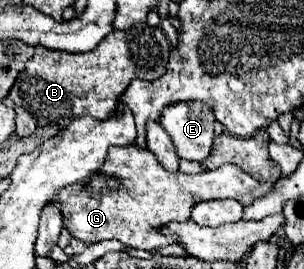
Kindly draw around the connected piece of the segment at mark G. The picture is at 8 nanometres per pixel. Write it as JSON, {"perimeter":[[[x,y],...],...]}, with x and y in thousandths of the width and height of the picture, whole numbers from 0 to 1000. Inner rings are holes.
{"perimeter":[[[421,539],[355,554],[355,584],[329,636],[303,651],[303,665],[289,658],[263,680],[211,695],[191,755],[211,807],[211,844],[243,888],[276,903],[382,888],[421,918],[500,933],[579,903],[579,881],[533,874],[520,851],[559,822],[618,822],[632,770],[651,747],[757,732],[796,762],[822,762],[836,740],[882,717],[882,703],[895,703],[895,680],[836,673],[783,613],[730,613],[704,636],[664,636],[651,651],[605,651],[592,636],[553,643],[513,613],[513,584],[500,584],[487,554]],[[342,658],[382,658],[395,695],[355,695]]]}

